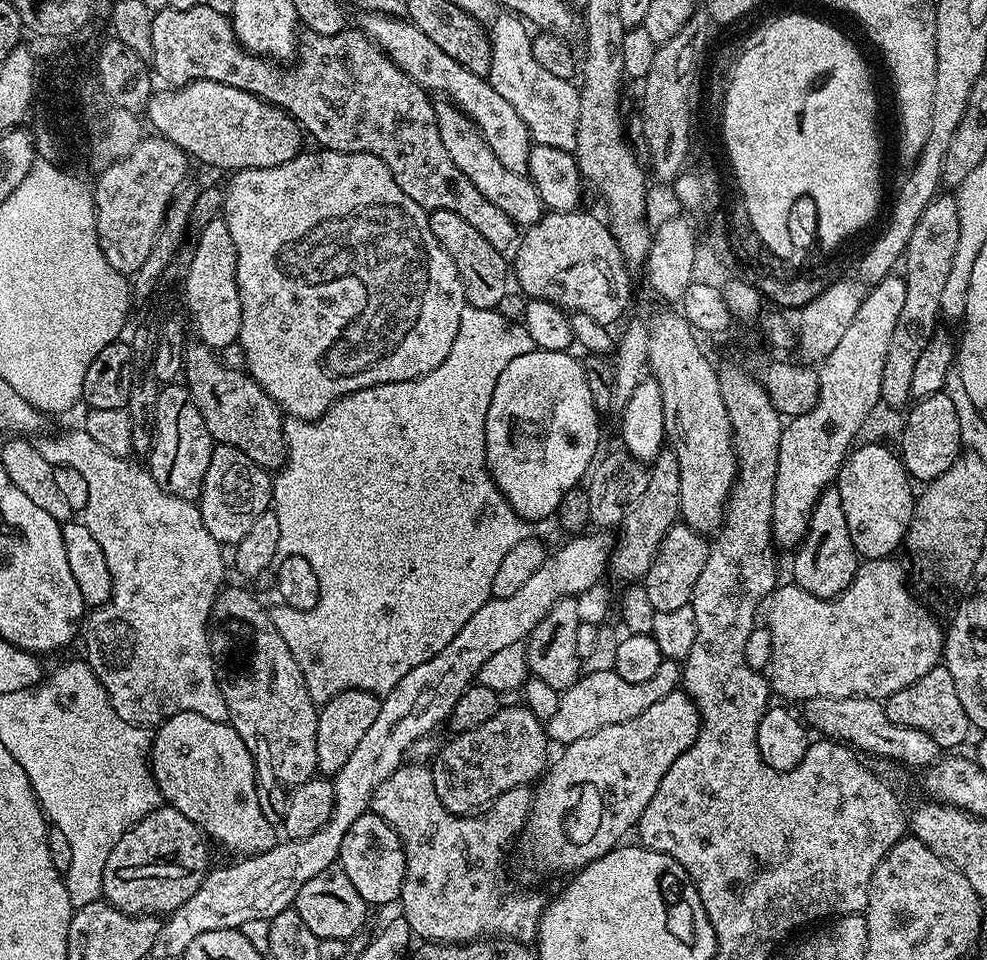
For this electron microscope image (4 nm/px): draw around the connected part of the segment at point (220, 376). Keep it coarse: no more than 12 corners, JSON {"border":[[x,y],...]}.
{"border":[[211,348],[184,349],[182,380],[216,444],[284,463],[285,413]]}

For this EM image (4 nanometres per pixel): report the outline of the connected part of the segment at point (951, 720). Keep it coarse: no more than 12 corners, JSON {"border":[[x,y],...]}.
{"border":[[943,666],[890,694],[890,722],[930,734],[942,750],[970,733]]}

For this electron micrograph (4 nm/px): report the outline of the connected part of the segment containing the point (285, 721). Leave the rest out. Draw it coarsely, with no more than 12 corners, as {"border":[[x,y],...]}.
{"border":[[225,587],[248,670],[227,723],[256,764],[258,806],[283,821],[317,775],[318,706],[275,619]]}

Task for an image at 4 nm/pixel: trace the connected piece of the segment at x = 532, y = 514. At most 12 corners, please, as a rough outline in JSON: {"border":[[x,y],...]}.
{"border":[[532,349],[498,376],[486,466],[521,520],[597,459],[583,363]]}

